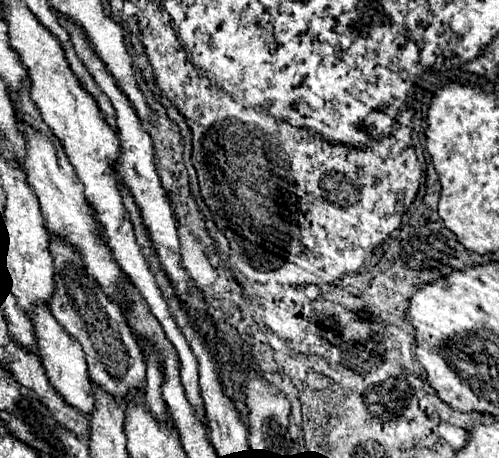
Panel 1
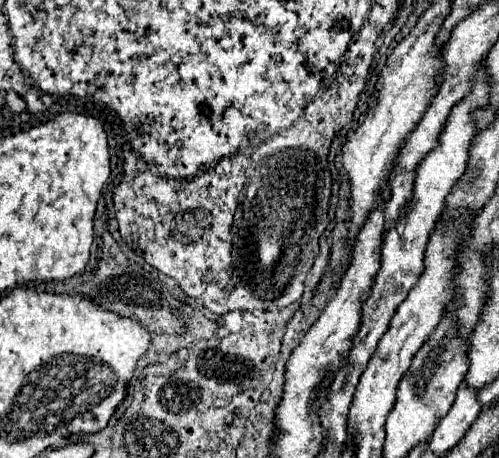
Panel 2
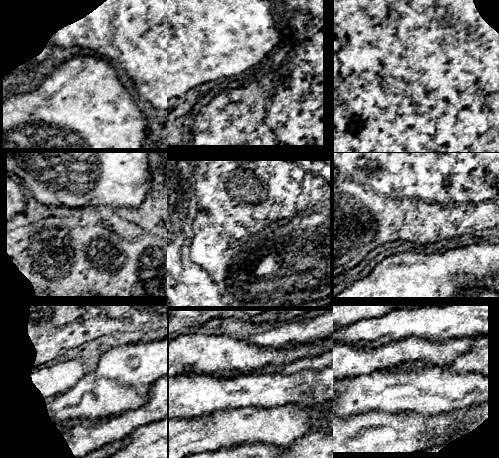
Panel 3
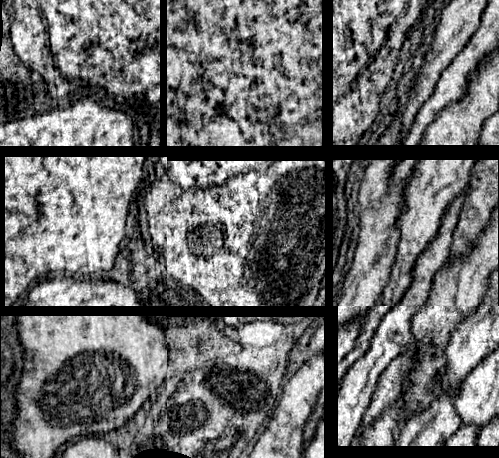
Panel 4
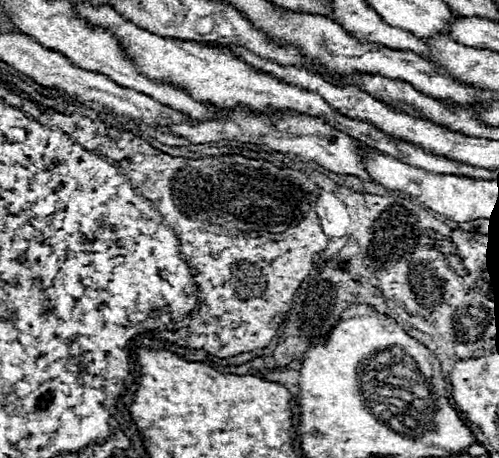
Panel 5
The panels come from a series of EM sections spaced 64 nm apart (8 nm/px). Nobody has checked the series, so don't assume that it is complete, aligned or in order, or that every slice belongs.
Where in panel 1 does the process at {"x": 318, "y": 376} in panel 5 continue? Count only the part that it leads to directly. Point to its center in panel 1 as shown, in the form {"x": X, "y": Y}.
{"x": 487, "y": 334}

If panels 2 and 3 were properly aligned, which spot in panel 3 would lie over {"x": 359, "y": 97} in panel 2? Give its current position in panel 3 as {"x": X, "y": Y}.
{"x": 449, "y": 239}

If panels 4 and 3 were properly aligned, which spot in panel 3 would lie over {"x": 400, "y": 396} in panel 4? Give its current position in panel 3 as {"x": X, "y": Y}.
{"x": 216, "y": 437}

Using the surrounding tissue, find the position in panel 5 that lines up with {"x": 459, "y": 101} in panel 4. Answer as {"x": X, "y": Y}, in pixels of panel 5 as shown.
{"x": 107, "y": 47}

